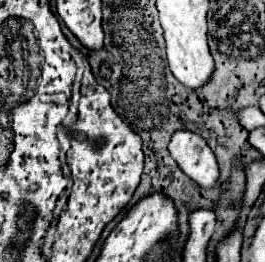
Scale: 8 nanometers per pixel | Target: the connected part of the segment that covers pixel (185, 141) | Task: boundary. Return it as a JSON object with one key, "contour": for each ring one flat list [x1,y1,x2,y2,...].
{"contour":[[176,130,168,150,180,170,202,188,216,188,220,182,218,160,208,142,190,130]]}

